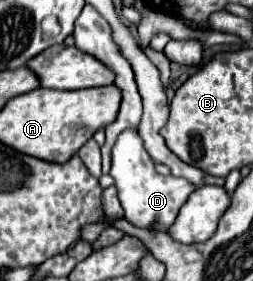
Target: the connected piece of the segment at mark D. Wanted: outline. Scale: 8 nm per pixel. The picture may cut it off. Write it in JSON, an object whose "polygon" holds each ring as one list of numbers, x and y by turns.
{"polygon":[[129,127,125,129,111,151,111,177,115,179,115,187,119,191,119,201,125,209,125,217,135,227,151,227,155,225,159,231,169,229,169,225,175,221,181,205,187,201,191,191,195,189,189,181,183,181,181,177,163,177,155,171,151,157,147,157,147,151,141,145,139,129]]}

